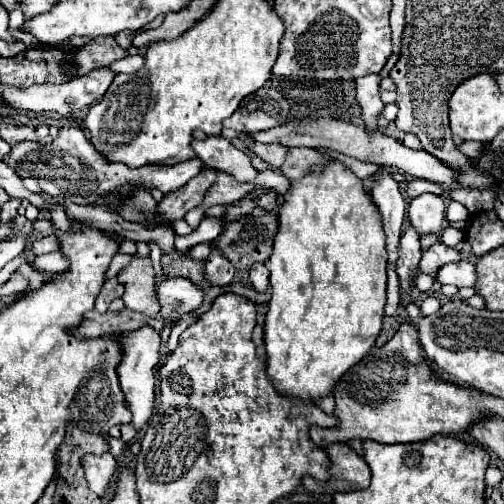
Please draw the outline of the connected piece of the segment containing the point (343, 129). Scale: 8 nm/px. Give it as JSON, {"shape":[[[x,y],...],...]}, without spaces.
{"shape":[[[304,118],[302,122],[288,122],[284,126],[276,126],[272,130],[262,130],[262,132],[250,132],[248,134],[254,142],[260,144],[282,144],[282,146],[326,146],[332,148],[336,152],[342,152],[346,156],[352,156],[356,160],[364,160],[364,162],[374,162],[374,164],[384,164],[384,166],[392,166],[394,170],[406,172],[412,178],[422,178],[446,188],[460,188],[456,184],[456,174],[454,170],[450,170],[446,164],[438,162],[438,158],[434,158],[432,154],[426,154],[424,150],[410,150],[406,148],[402,142],[384,136],[382,132],[374,132],[368,134],[364,126],[356,126],[352,122],[342,122],[342,120],[334,120],[334,118],[318,118],[318,120],[310,120]]]}

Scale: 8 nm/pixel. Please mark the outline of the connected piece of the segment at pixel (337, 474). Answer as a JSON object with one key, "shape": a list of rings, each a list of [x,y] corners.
{"shape":[[[330,444],[326,452],[330,458],[330,480],[316,482],[312,476],[304,476],[302,486],[306,492],[332,496],[334,492],[364,490],[370,484],[370,470],[366,462],[346,444]]]}

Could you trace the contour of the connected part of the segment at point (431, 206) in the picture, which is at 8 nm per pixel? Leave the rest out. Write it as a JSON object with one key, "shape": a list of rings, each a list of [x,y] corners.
{"shape":[[[426,192],[410,202],[408,218],[412,226],[418,230],[418,234],[428,234],[428,232],[440,234],[444,224],[444,212],[446,212],[444,200],[436,194]]]}

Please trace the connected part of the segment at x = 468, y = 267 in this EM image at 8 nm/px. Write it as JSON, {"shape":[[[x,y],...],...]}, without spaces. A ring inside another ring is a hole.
{"shape":[[[458,260],[458,262],[452,262],[452,264],[440,266],[434,280],[440,282],[440,284],[452,284],[452,286],[458,286],[458,288],[474,286],[476,270],[474,270],[474,264]]]}

